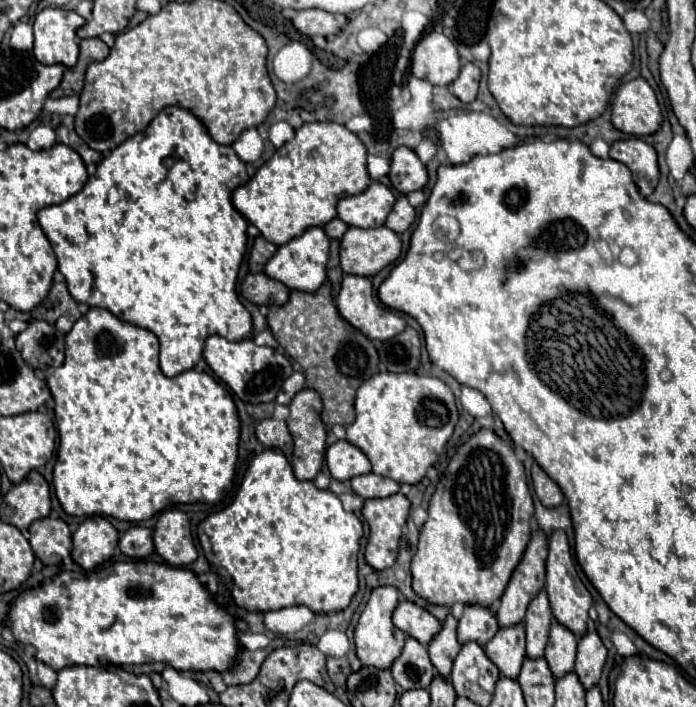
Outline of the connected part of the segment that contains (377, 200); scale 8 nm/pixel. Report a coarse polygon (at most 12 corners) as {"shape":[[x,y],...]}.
{"shape":[[372,181],[338,201],[352,227],[380,227],[396,203],[390,187]]}

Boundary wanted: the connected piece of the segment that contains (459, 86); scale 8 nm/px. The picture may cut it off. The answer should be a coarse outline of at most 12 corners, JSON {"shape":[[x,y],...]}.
{"shape":[[474,63],[462,65],[450,91],[472,103],[478,95],[480,69]]}

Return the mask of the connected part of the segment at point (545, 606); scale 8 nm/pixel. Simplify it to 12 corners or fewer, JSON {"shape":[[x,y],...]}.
{"shape":[[542,591],[524,619],[526,657],[542,657],[552,611]]}

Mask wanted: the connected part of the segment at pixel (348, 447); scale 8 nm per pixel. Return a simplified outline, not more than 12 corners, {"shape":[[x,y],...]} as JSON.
{"shape":[[348,441],[326,451],[334,479],[348,481],[372,471],[368,457]]}

